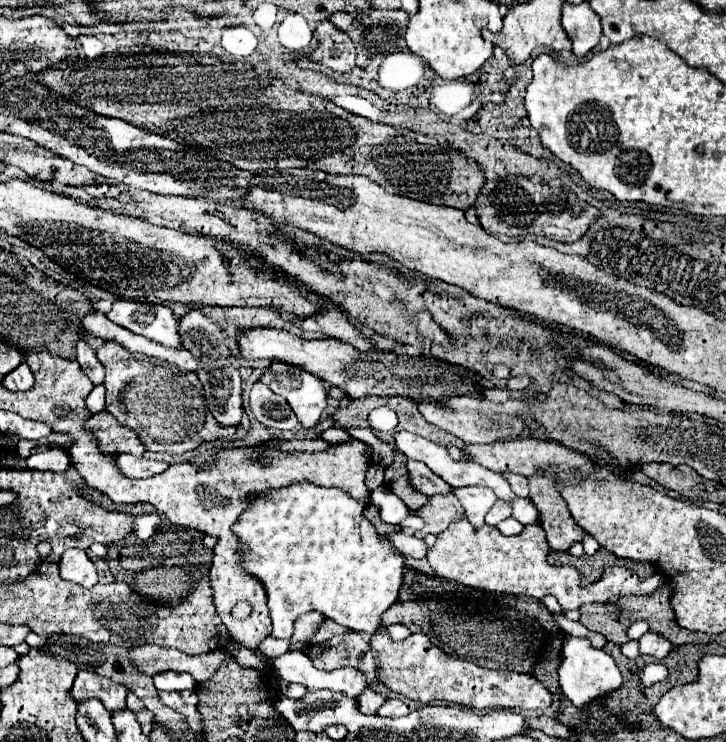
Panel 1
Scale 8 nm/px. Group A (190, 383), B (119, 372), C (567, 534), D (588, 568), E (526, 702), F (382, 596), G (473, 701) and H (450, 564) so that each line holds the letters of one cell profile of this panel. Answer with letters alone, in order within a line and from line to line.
A B
C
D
E G
F
H

